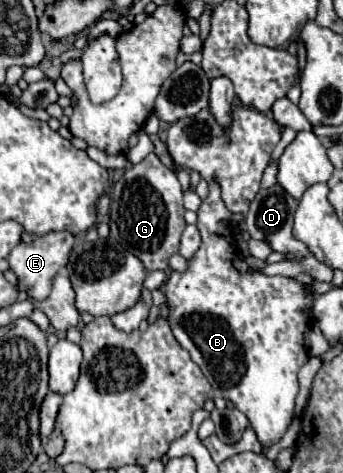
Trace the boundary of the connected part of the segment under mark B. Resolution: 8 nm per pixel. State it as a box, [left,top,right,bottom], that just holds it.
[165,183,313,449]

